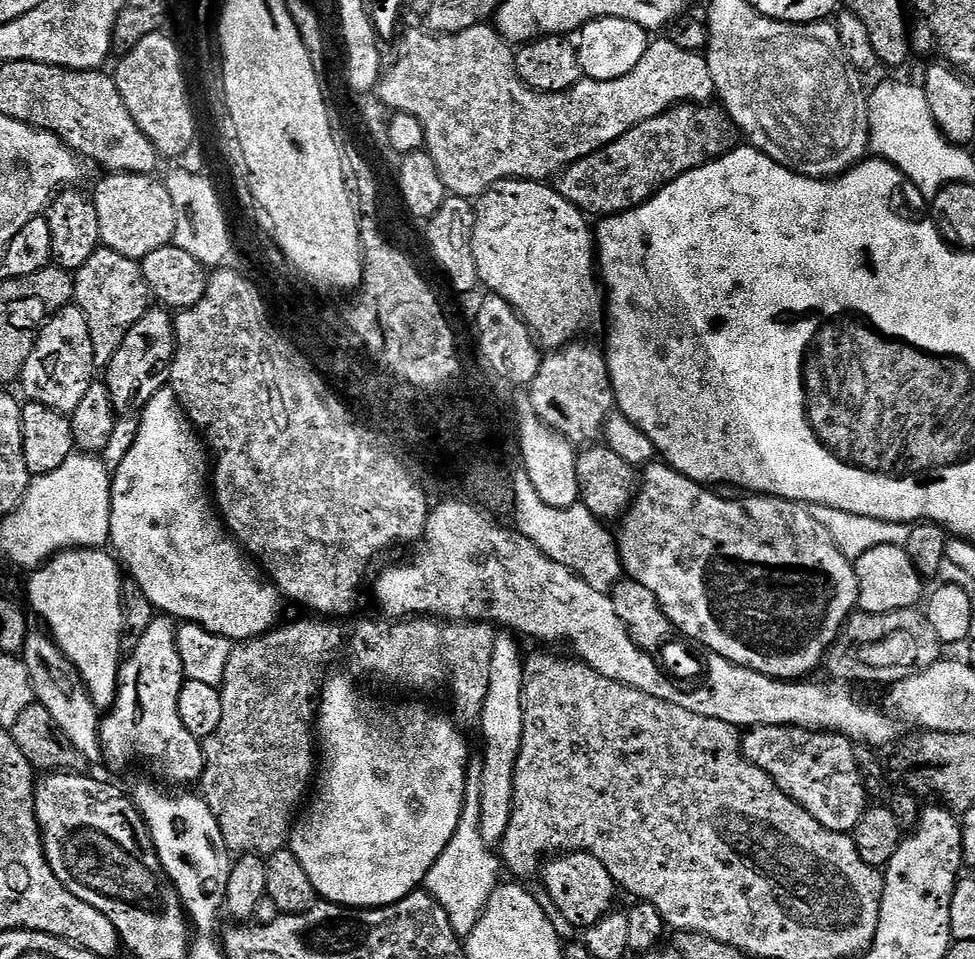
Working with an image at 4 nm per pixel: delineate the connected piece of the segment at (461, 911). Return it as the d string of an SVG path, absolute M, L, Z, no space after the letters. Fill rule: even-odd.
M474 750L469 753L467 766L466 794L464 795L462 817L459 818L458 829L454 832L453 838L447 843L445 850L435 860L434 866L428 871L425 880L425 889L431 893L438 901L447 917L450 918L451 925L454 926L456 934L462 938L477 925L478 918L484 912L486 902L489 901L490 894L493 893L500 883L500 872L502 873L502 862L493 852L493 849L485 842L481 834L481 804L483 787L483 767L485 766L485 756L483 751Z

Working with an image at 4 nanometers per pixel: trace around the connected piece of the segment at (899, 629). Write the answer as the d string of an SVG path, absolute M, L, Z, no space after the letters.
M915 607L896 609L888 613L866 613L856 610L849 616L840 635L828 649L826 669L828 668L830 675L837 676L840 679L837 681L840 682L856 680L859 676L865 676L866 679L872 680L875 678L876 672L888 672L891 668L901 668L901 673L911 674L934 666L934 662L938 662L942 658L940 650L942 650L942 643L938 634L934 632L933 626L930 626L925 613Z

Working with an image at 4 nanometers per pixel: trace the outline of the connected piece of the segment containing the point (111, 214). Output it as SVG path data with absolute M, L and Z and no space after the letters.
M114 172L105 177L94 191L103 247L118 250L118 254L139 262L146 254L175 241L174 198L170 198L170 190L163 179L155 180L155 175L140 176L136 172Z

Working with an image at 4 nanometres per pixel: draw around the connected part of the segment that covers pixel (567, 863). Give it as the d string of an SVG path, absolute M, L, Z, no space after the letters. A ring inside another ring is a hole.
M570 852L556 854L543 865L544 888L552 899L554 907L560 911L560 916L568 924L573 924L579 930L593 928L603 916L613 911L618 893L616 879L594 858L585 852Z

